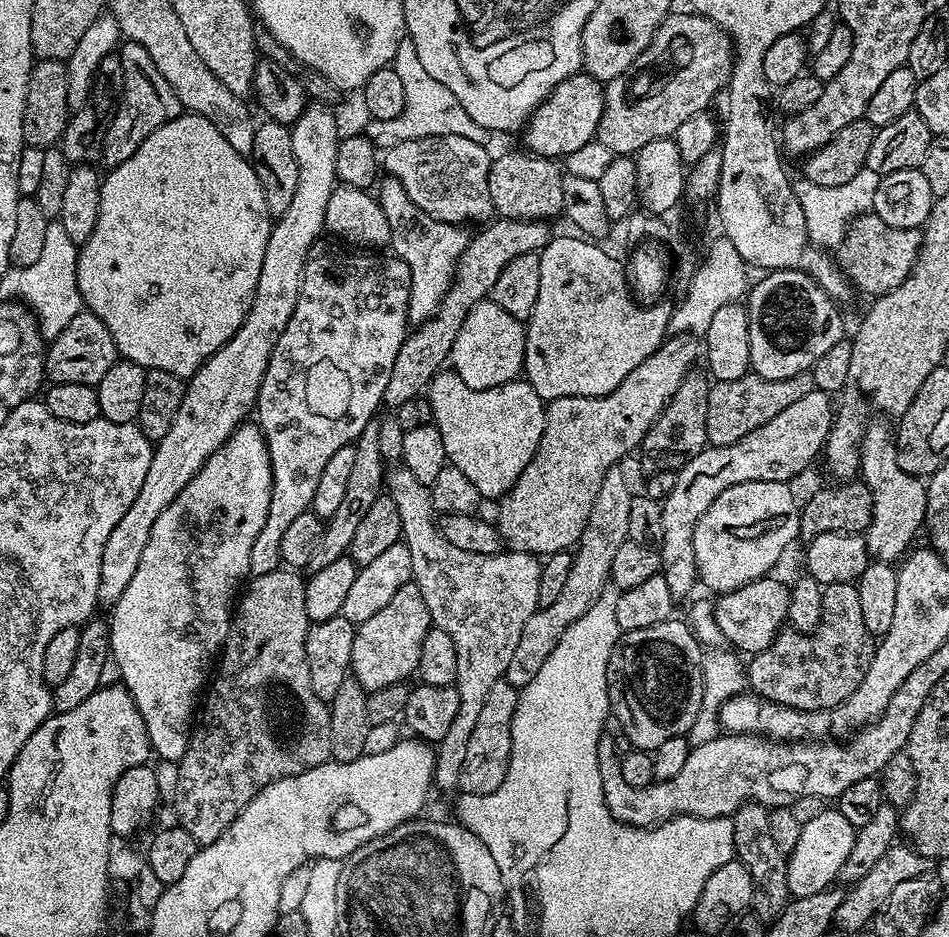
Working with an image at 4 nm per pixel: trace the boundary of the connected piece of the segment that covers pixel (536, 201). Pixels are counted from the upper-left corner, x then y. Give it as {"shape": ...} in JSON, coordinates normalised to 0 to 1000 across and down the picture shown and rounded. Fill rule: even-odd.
{"shape":[[[555,160],[531,162],[519,170],[514,182],[516,216],[524,232],[532,235],[581,236],[581,231],[590,231],[594,225],[592,216],[592,179],[585,170],[563,166]]]}

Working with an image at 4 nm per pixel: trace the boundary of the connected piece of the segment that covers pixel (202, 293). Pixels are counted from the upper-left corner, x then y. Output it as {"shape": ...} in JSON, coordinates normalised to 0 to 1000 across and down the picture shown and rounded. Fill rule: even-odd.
{"shape":[[[191,122],[188,126],[183,126],[179,130],[166,134],[166,139],[162,139],[162,143],[158,143],[158,147],[154,147],[154,152],[150,152],[150,156],[145,156],[145,160],[141,160],[141,164],[137,164],[137,169],[133,169],[133,173],[129,173],[123,179],[117,180],[113,187],[109,189],[105,199],[103,241],[99,241],[99,250],[95,250],[93,257],[83,261],[80,275],[82,309],[84,311],[85,318],[89,319],[89,329],[99,334],[103,339],[107,339],[112,352],[116,352],[116,356],[120,361],[123,377],[125,377],[130,383],[141,386],[145,391],[150,391],[153,395],[165,393],[166,395],[175,395],[179,399],[191,403],[200,403],[215,388],[216,384],[221,383],[221,381],[253,351],[257,343],[257,336],[261,334],[266,326],[266,319],[268,318],[270,306],[272,305],[272,292],[276,292],[276,274],[280,272],[280,258],[285,254],[285,245],[289,238],[288,231],[280,224],[280,211],[276,208],[276,194],[272,194],[272,186],[266,180],[264,170],[255,164],[251,164],[251,160],[247,160],[247,156],[242,156],[242,152],[238,152],[238,147],[234,147],[234,143],[230,143],[230,139],[226,136],[226,130],[221,130],[217,126],[205,122]]]}

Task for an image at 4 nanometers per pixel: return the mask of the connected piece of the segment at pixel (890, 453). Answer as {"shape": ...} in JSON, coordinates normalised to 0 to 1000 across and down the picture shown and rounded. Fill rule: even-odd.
{"shape":[[[932,446],[918,447],[906,473],[906,508],[918,525],[919,538],[918,557],[910,573],[916,592],[928,601],[941,601],[949,597],[977,554],[977,520],[968,509],[955,506],[946,496],[943,456],[937,453]]]}

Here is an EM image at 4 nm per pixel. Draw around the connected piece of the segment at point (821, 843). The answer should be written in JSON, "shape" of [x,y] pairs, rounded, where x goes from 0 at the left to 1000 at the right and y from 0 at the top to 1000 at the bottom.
{"shape":[[[877,860],[861,871],[848,874],[843,880],[841,903],[837,903],[830,915],[830,950],[836,957],[862,954],[867,948],[878,947],[882,942],[887,924],[896,912],[896,903],[900,903],[902,885],[887,873],[887,869]]]}

